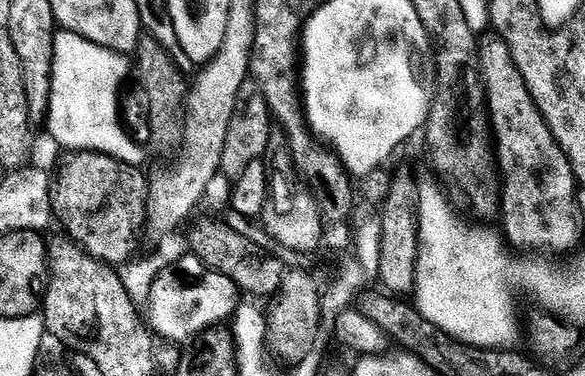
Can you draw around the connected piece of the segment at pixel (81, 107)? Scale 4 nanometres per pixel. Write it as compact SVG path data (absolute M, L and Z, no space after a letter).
M60 30L54 36L51 48L51 91L47 97L46 134L59 143L60 148L72 151L89 151L96 156L105 155L108 160L114 160L119 165L128 163L135 167L142 161L145 151L127 136L125 128L119 124L119 86L127 75L127 59L118 55L118 50L102 47L74 31Z

